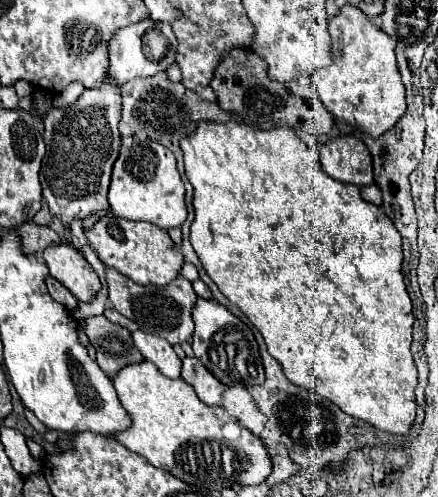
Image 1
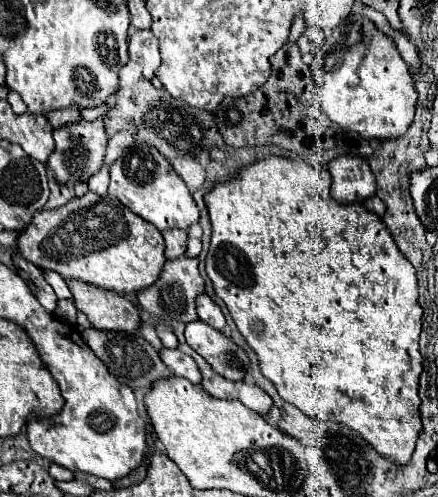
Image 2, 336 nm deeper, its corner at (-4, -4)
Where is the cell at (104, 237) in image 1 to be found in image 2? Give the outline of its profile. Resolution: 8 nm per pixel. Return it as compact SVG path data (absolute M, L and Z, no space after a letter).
M94 192L76 196L60 208L36 212L28 230L20 232L18 250L26 260L34 262L38 268L56 270L64 280L82 280L92 286L112 290L118 294L134 294L134 292L140 292L144 288L152 286L158 280L162 266L166 262L164 238L156 226L142 220L134 212L130 212L114 196L100 198Z

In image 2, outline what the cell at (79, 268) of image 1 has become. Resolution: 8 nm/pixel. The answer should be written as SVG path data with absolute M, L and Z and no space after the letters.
M68 282L74 304L84 312L96 330L136 334L140 328L140 310L128 298L112 290L96 290L86 282Z

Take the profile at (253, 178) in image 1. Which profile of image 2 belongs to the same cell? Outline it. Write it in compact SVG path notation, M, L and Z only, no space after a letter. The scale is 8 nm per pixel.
M268 156L252 166L240 170L240 178L230 184L216 184L206 196L206 206L212 222L212 240L206 256L206 274L214 284L216 294L228 306L240 334L248 346L256 352L260 362L260 372L270 378L278 394L294 404L298 410L314 418L314 422L336 420L354 432L358 432L380 456L386 460L406 466L412 458L416 440L422 432L420 422L420 396L418 396L418 378L422 374L422 354L418 350L418 338L422 332L422 308L418 304L418 278L414 266L406 256L396 248L392 236L384 222L368 212L362 204L338 204L330 196L332 178L328 170L312 168L302 160L288 160L280 156Z

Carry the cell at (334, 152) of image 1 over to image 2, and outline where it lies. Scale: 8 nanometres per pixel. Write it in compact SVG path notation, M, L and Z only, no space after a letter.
M340 156L328 164L332 176L332 198L340 204L364 202L374 196L376 178L362 158Z

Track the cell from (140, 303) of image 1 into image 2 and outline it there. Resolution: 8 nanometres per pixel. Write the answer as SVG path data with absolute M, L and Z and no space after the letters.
M180 256L180 258L174 258L174 260L166 262L166 268L162 270L158 282L152 288L146 288L146 290L138 292L138 302L148 314L160 318L166 324L174 324L174 322L184 322L186 324L186 322L192 322L192 320L198 318L194 300L202 292L204 292L204 278L198 272L198 258Z

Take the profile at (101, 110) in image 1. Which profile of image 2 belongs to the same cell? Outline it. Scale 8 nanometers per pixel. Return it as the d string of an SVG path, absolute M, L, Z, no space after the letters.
M104 118L96 122L78 122L78 124L68 124L64 128L54 130L54 140L56 140L56 150L52 152L52 158L48 158L48 166L54 170L58 182L68 182L74 184L78 180L88 180L94 170L100 170L108 146L108 138L104 132Z

